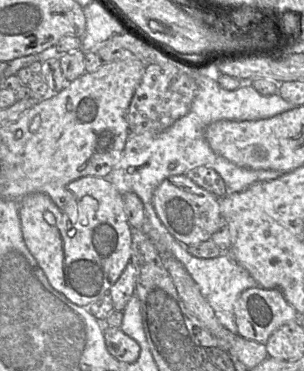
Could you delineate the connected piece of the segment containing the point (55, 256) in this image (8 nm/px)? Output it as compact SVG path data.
M82 177L70 182L67 190L75 197L77 221L72 223L64 208L56 206L44 193L26 195L18 202L19 217L24 242L29 252L43 271L49 284L71 303L88 308L92 303L108 295L110 288L119 279L130 263L132 228L124 211L122 195L106 179Z

